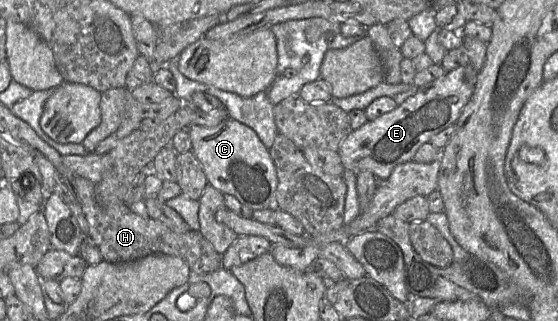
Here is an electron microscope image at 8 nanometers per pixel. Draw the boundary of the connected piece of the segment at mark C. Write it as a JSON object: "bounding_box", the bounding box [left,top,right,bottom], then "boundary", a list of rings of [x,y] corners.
{"bounding_box":[188,118,278,211],"boundary":[[[227,118],[213,127],[191,125],[188,133],[191,151],[200,162],[210,185],[223,194],[234,196],[254,211],[275,208],[278,185],[276,168],[269,149],[253,129]]]}

